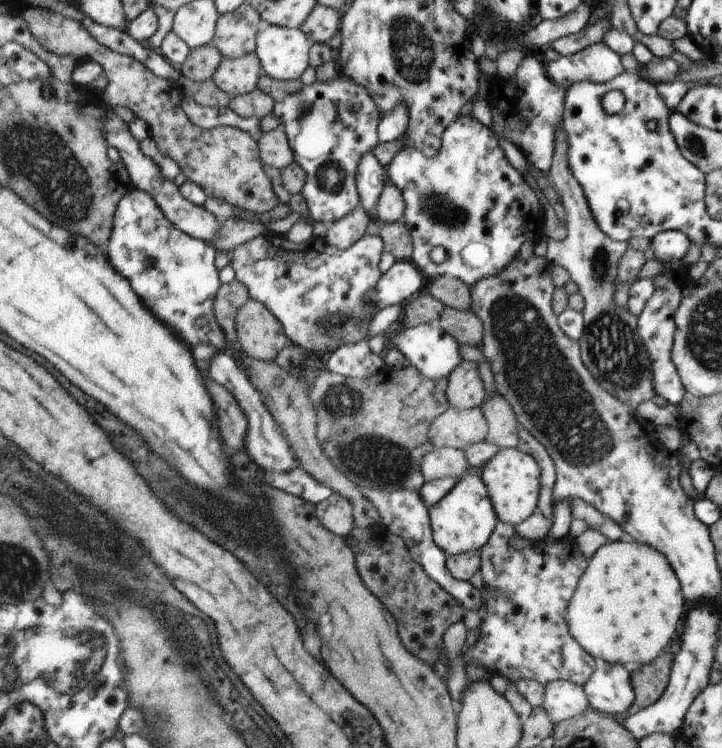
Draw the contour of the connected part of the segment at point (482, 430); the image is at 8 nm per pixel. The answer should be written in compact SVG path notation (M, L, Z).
M448 407L432 421L427 436L434 449L450 447L465 450L484 441L486 435L487 418L479 407L465 410Z

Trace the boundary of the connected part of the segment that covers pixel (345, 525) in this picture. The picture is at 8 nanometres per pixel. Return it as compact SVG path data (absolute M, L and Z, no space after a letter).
M331 493L319 500L317 516L321 516L321 524L339 536L350 535L355 527L352 516L352 504L339 493Z

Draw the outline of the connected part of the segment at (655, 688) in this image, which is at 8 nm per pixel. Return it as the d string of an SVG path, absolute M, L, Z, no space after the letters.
M668 650L658 656L645 667L631 670L633 672L633 688L636 689L636 703L629 708L630 714L641 711L656 703L668 686L668 678L671 675L672 661L675 659Z

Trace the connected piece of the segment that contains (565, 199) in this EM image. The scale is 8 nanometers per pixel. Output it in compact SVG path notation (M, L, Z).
M563 130L557 131L553 168L549 168L547 174L551 180L551 185L559 194L563 210L565 210L564 225L567 236L559 241L549 238L546 241L544 256L545 259L551 260L553 265L561 266L567 271L569 279L577 286L577 293L583 298L584 306L580 312L583 331L577 341L580 345L580 360L587 366L587 370L592 374L593 378L612 396L615 396L617 400L625 401L625 404L629 404L629 412L633 412L633 416L636 416L637 404L643 402L643 400L653 399L655 388L653 388L653 380L651 380L651 358L649 358L649 352L647 352L645 344L641 342L641 338L637 333L638 317L633 316L627 308L617 306L613 302L617 266L620 264L620 256L629 248L629 245L626 241L610 240L596 224L591 209L588 208L587 197L584 196L584 191L577 184L576 178L572 176L572 172L568 168L568 137L565 136Z

